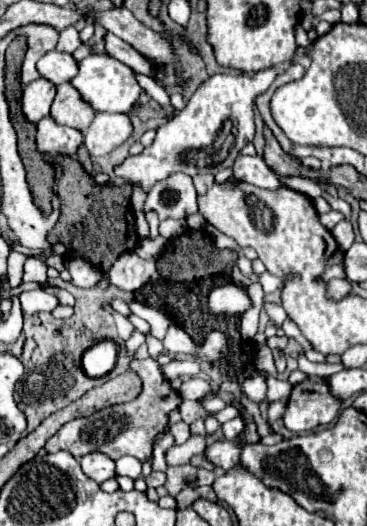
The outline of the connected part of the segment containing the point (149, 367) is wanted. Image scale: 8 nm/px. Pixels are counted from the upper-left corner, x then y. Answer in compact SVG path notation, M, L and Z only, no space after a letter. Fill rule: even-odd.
M132 360L130 370L140 372L140 378L144 380L144 388L140 396L136 396L130 402L124 404L114 404L108 408L102 408L94 412L88 418L76 418L68 424L64 424L48 442L46 450L48 452L58 452L58 450L68 450L76 460L90 452L102 452L112 460L118 460L120 456L134 456L140 462L146 462L152 458L152 446L158 434L164 434L168 430L168 420L170 412L182 404L182 398L176 390L172 390L170 382L164 378L162 368L156 360Z

